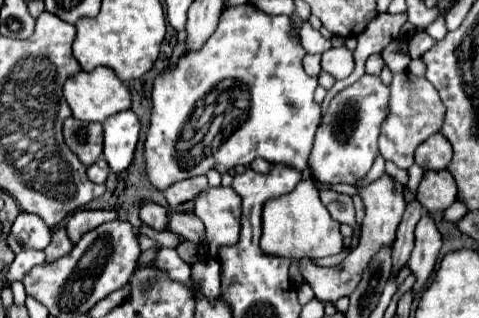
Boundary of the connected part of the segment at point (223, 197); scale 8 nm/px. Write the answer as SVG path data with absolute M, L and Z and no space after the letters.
M209 187L195 199L195 215L207 229L205 245L211 249L239 243L241 199L231 187Z

